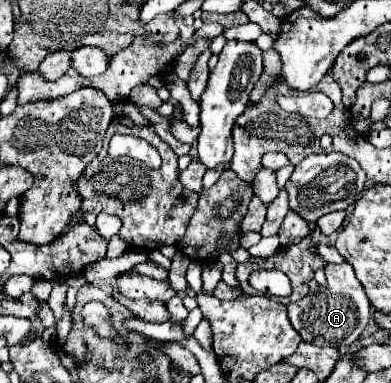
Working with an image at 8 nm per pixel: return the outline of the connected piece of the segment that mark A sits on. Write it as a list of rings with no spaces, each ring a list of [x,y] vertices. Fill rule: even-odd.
[[[326,262],[324,272],[329,294],[307,294],[297,302],[289,302],[287,304],[289,320],[305,342],[317,346],[335,346],[335,348],[351,346],[361,336],[363,328],[371,318],[371,304],[367,300],[365,288],[355,278],[355,270],[351,264]]]

